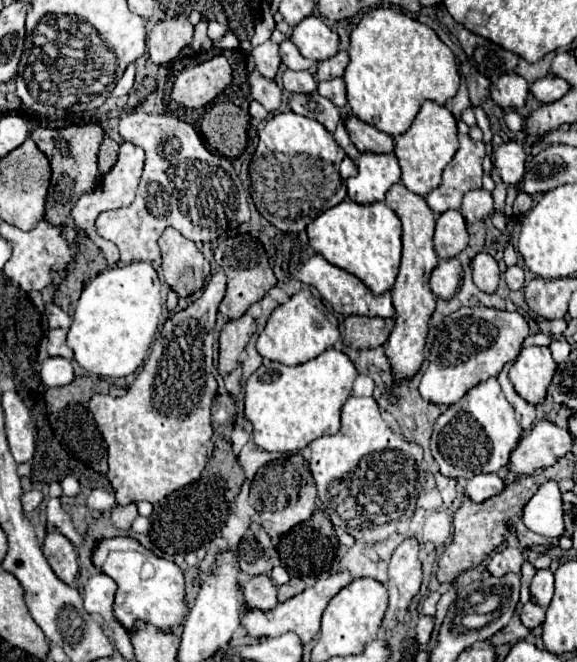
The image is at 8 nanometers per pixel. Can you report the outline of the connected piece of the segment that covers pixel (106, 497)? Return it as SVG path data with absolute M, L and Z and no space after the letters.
M94 489L87 499L87 506L100 512L110 511L116 506L114 494L105 489Z

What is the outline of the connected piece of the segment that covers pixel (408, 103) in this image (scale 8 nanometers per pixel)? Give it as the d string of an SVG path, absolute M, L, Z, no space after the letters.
M379 7L363 15L359 25L351 33L349 57L351 61L345 69L343 79L347 83L347 105L351 113L391 137L403 135L411 127L423 101L445 105L451 97L455 97L457 87L459 87L459 71L457 71L451 49L437 37L437 33L431 27L395 9Z

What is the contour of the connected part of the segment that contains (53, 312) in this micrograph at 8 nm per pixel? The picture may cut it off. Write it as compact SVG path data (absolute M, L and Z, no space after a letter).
M47 305L45 310L45 315L48 320L49 329L69 329L69 325L71 325L71 317L63 311L63 309L59 309L57 305Z

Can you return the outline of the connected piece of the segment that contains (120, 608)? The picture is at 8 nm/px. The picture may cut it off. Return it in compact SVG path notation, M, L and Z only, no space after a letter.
M103 539L95 547L93 563L103 573L107 573L119 587L113 603L113 615L125 631L131 629L135 621L151 621L151 625L159 625L159 629L175 629L189 615L183 571L175 563L155 557L151 551L143 549L135 539Z

